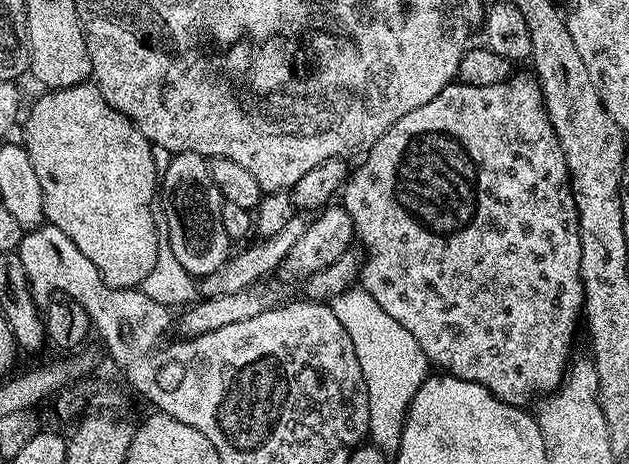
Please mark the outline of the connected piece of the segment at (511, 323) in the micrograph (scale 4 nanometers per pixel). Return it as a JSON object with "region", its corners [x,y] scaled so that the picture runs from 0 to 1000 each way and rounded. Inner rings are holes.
{"region":[[[822,155],[798,179],[785,179],[785,188],[760,188],[758,183],[741,183],[736,179],[715,181],[696,205],[690,205],[690,213],[684,213],[684,222],[671,222],[671,231],[658,231],[658,239],[652,239],[652,248],[639,248],[639,256],[633,256],[633,265],[626,265],[626,274],[614,280],[595,306],[591,319],[583,323],[582,336],[577,341],[580,347],[568,364],[564,358],[558,366],[553,388],[544,401],[544,440],[563,481],[564,517],[571,526],[572,519],[579,526],[580,539],[577,537],[577,543],[582,552],[577,556],[572,575],[569,606],[579,625],[588,636],[595,636],[595,653],[601,653],[601,662],[607,662],[607,670],[614,670],[614,679],[622,679],[625,688],[633,688],[633,696],[639,696],[639,705],[645,705],[645,713],[652,713],[652,722],[658,722],[658,731],[665,731],[665,748],[671,748],[671,756],[680,769],[682,780],[695,797],[715,804],[728,817],[758,821],[760,828],[773,834],[792,860],[798,860],[812,873],[833,877],[841,871],[838,864],[847,862],[846,866],[851,866],[860,851],[882,847],[890,836],[906,793],[906,780],[913,769],[913,763],[909,763],[909,733],[916,726],[916,698],[924,698],[925,692],[928,621],[922,599],[922,560],[925,558],[922,466],[916,453],[916,433],[909,427],[909,392],[903,379],[900,334],[890,315],[890,300],[871,254],[871,241],[865,235],[865,207],[859,194],[859,177],[852,172],[851,164],[839,159],[838,166],[836,159],[825,157]]]}

